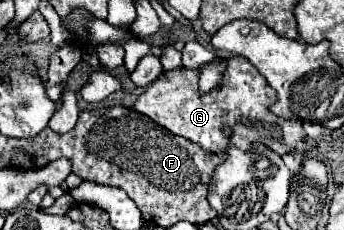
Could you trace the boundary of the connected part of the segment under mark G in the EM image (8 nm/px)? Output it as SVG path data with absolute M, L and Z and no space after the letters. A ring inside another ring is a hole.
M227 57L223 59L223 63L225 75L217 91L201 95L197 87L197 71L179 67L159 75L159 79L139 95L133 109L151 117L171 133L181 135L217 155L225 153L225 147L229 147L229 143L243 151L249 151L255 143L263 143L281 157L293 153L297 149L297 143L305 141L301 121L281 119L267 109L271 103L275 103L275 91L245 57ZM225 127L231 129L231 135L225 135Z

